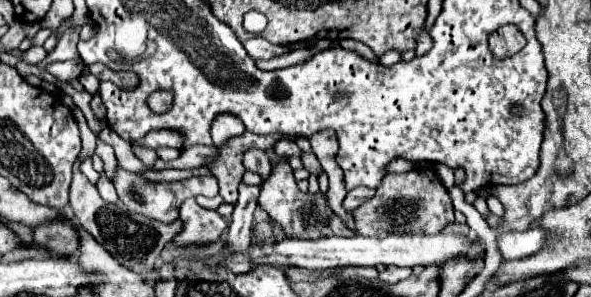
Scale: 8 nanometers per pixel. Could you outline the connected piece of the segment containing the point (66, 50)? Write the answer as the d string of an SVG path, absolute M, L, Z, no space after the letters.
M66 33L66 35L62 37L62 41L46 55L46 59L44 59L42 63L38 63L36 67L38 67L40 71L46 71L46 67L48 67L50 63L54 63L54 61L66 61L77 58L79 56L77 43L78 37L76 37L74 33Z

